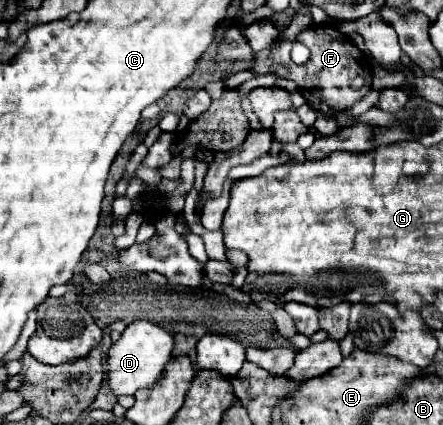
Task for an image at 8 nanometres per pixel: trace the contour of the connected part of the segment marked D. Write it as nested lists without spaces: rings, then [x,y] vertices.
[[[134,321],[126,327],[116,343],[108,349],[108,385],[114,395],[134,395],[142,387],[152,387],[162,375],[168,359],[172,357],[174,337],[160,325],[150,321]]]

